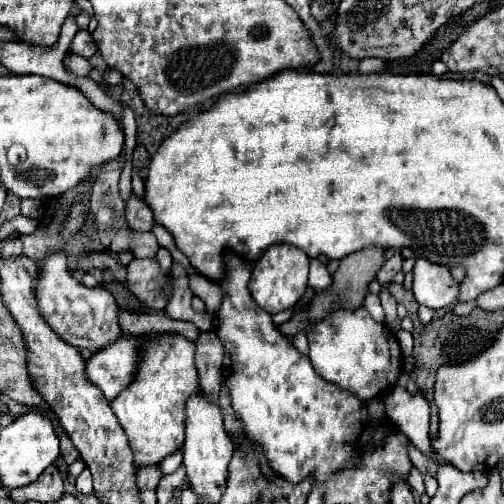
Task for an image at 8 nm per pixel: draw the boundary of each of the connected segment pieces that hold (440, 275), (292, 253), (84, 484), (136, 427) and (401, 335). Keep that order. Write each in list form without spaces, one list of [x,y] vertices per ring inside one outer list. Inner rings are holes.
[[[419,258],[413,268],[413,294],[419,304],[439,310],[457,300],[459,282],[453,280],[449,268]]]
[[[273,244],[253,264],[249,290],[255,298],[255,302],[265,312],[277,314],[277,312],[287,310],[297,304],[297,300],[303,296],[303,292],[307,288],[307,276],[309,276],[309,256],[301,248],[295,248],[291,244]]]
[[[85,468],[85,470],[77,476],[75,486],[77,486],[77,490],[79,490],[81,494],[93,494],[93,480],[91,480],[89,468]]]
[[[153,334],[141,350],[141,362],[133,384],[123,390],[111,408],[127,434],[133,450],[133,464],[157,466],[169,454],[183,448],[185,442],[185,402],[199,394],[199,376],[195,368],[195,344],[179,334]]]
[[[401,329],[396,334],[396,338],[397,338],[397,342],[399,342],[402,355],[404,357],[410,356],[412,354],[414,347],[413,335],[410,332]]]

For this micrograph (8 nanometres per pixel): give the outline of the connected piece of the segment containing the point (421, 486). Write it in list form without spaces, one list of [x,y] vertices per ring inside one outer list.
[[[413,468],[413,472],[409,474],[409,486],[417,492],[417,494],[425,494],[425,480],[423,480],[423,474],[419,470]]]

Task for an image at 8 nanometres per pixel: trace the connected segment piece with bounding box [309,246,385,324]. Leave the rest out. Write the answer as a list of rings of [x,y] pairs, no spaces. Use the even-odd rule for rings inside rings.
[[[369,246],[369,248],[363,248],[359,250],[357,254],[349,254],[341,260],[337,272],[333,274],[333,284],[319,292],[315,296],[315,300],[311,302],[309,306],[309,314],[311,314],[311,324],[319,322],[321,318],[327,318],[333,310],[339,310],[339,308],[345,308],[345,310],[355,310],[363,304],[363,298],[365,298],[365,292],[369,288],[369,284],[377,278],[377,272],[383,268],[385,264],[385,248],[379,248],[379,246]]]

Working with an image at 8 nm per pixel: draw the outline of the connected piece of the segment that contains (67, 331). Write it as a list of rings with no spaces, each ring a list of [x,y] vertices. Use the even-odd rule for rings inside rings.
[[[53,252],[45,258],[41,272],[39,272],[39,286],[37,286],[37,300],[43,318],[53,326],[53,330],[71,346],[83,350],[89,348],[97,352],[115,340],[121,338],[119,326],[119,308],[115,298],[105,288],[87,288],[85,284],[77,282],[75,276],[67,270],[67,258],[63,252]]]

